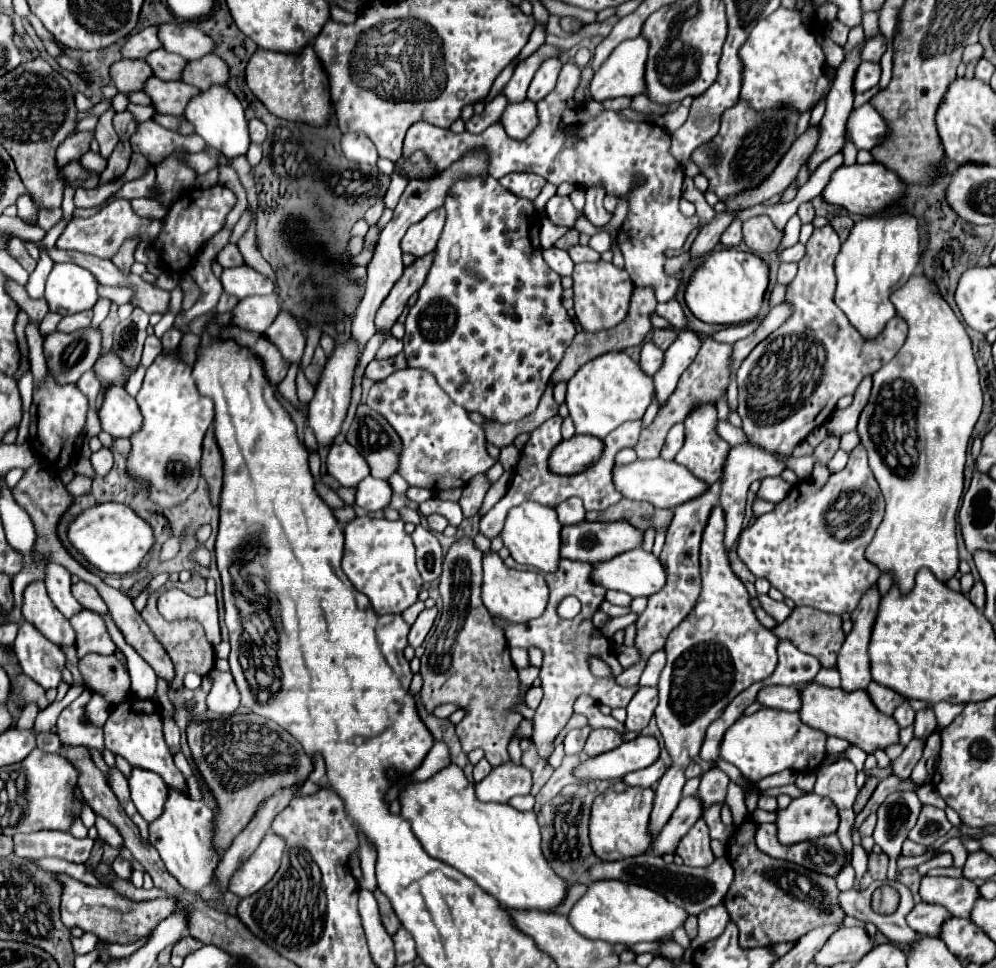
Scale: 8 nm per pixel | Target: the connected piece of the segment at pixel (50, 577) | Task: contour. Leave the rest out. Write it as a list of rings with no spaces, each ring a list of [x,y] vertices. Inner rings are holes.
[[[49,563],[45,569],[45,585],[51,601],[57,605],[57,609],[69,619],[69,615],[75,615],[81,605],[71,595],[71,573],[57,563]]]

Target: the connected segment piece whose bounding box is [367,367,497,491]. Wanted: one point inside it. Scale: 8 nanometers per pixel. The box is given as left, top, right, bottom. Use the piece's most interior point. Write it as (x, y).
(442, 448)

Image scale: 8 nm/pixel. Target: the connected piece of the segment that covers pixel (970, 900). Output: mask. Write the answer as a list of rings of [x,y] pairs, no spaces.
[[[921,877],[919,895],[925,903],[943,905],[953,917],[969,917],[969,911],[979,897],[977,885],[967,879],[951,877]]]

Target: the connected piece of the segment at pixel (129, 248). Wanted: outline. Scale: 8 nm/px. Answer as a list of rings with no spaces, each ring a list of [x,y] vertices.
[[[137,241],[123,243],[123,245],[121,245],[121,251],[111,259],[121,273],[129,273],[131,265],[133,265],[133,261],[135,261],[135,259],[133,259],[133,247],[135,247],[135,245],[137,245]]]

